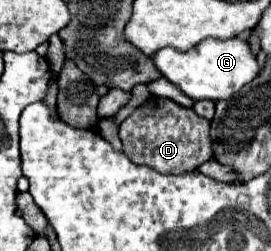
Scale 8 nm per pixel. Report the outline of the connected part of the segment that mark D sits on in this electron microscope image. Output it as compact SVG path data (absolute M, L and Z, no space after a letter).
M158 96L148 98L120 124L120 140L124 154L134 164L150 166L162 174L194 172L214 156L210 146L210 122L198 118L192 108L184 108L168 98Z

